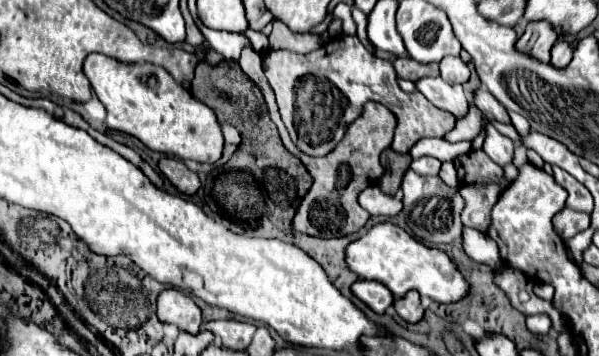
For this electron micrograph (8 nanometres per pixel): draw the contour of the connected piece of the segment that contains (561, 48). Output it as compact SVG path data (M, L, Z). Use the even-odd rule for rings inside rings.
M557 41L557 45L551 51L551 65L553 67L567 67L573 59L573 47L569 41Z

